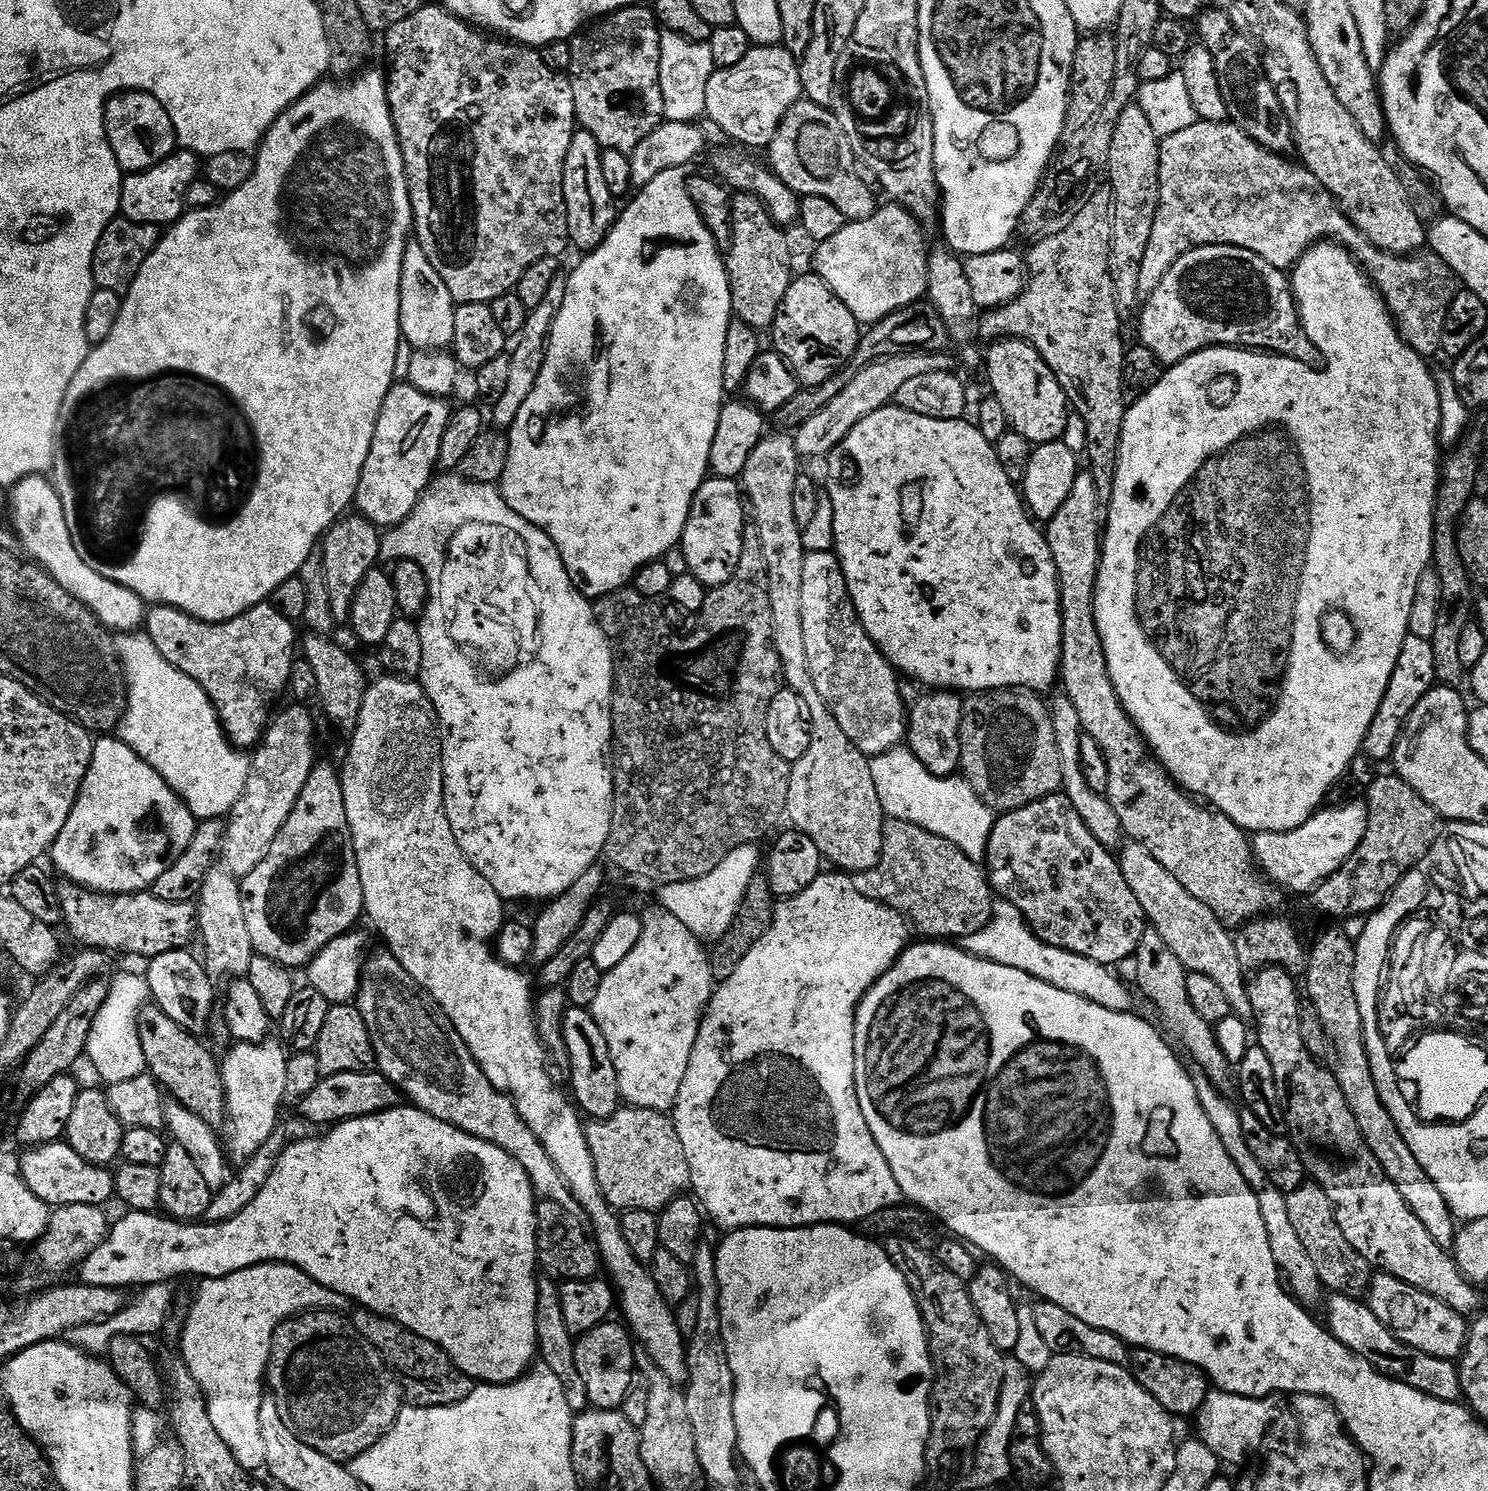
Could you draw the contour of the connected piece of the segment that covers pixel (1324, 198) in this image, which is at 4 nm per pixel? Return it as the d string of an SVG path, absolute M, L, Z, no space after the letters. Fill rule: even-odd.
M1197 120L1194 126L1189 126L1186 130L1178 130L1178 134L1170 134L1163 137L1160 141L1159 150L1159 206L1158 214L1154 218L1154 234L1150 234L1150 246L1146 246L1146 255L1142 257L1142 272L1138 274L1138 290L1141 297L1146 298L1158 286L1158 282L1162 282L1162 278L1166 274L1166 270L1170 270L1170 266L1174 266L1174 262L1178 262L1178 258L1182 254L1186 254L1191 248L1201 248L1202 246L1210 246L1211 244L1225 244L1226 246L1238 246L1250 250L1254 254L1258 254L1258 258L1266 258L1266 262L1270 262L1270 266L1291 270L1296 267L1296 263L1300 261L1302 254L1307 248L1312 248L1315 244L1321 242L1335 242L1342 248L1347 248L1353 256L1356 257L1361 268L1368 274L1373 286L1379 292L1380 297L1384 300L1384 305L1388 307L1388 313L1391 314L1392 320L1396 323L1398 334L1407 342L1419 356L1432 358L1440 352L1440 343L1442 342L1442 321L1446 319L1446 310L1450 308L1450 302L1456 297L1458 291L1458 281L1454 270L1450 270L1450 266L1446 266L1446 262L1442 262L1442 258L1438 258L1431 250L1421 250L1406 256L1398 256L1395 252L1387 252L1378 246L1374 246L1374 242L1370 242L1366 238L1366 234L1362 234L1362 230L1358 230L1358 226L1354 226L1354 222L1350 222L1347 214L1340 209L1340 204L1332 197L1330 190L1326 190L1326 186L1322 186L1322 182L1318 182L1318 178L1314 178L1314 174L1310 174L1310 170L1305 168L1303 163L1295 162L1291 164L1288 158L1283 155L1267 152L1261 144L1255 144L1237 124L1225 122L1206 122L1205 120Z

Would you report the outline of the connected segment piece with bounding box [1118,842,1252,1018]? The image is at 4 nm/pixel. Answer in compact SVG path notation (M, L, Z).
M1125 843L1119 849L1118 859L1126 886L1134 890L1134 898L1138 898L1147 923L1155 932L1162 934L1162 942L1166 942L1166 946L1178 954L1189 972L1214 978L1218 990L1226 994L1226 1002L1235 1015L1251 1017L1248 980L1242 962L1238 962L1233 933L1213 914L1210 906L1206 906L1206 902L1198 902L1198 898L1194 898L1194 894L1190 894L1190 890L1186 890L1186 886L1182 886L1182 882L1178 882L1178 878L1174 878L1174 874L1170 874L1170 870L1166 870L1166 866L1162 866L1162 862L1158 862L1158 858L1146 850L1146 846Z

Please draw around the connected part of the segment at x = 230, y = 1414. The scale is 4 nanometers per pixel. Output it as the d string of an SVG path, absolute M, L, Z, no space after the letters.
M283 1262L255 1264L217 1280L204 1280L201 1285L192 1309L186 1312L184 1332L178 1341L178 1348L188 1364L190 1374L208 1400L210 1422L214 1422L214 1430L218 1430L222 1442L230 1446L235 1460L244 1469L258 1472L258 1469L261 1471L266 1466L266 1446L263 1445L262 1430L259 1429L259 1415L264 1399L262 1390L268 1354L272 1351L272 1336L276 1327L305 1310L344 1310L350 1302L342 1294L314 1282L310 1274Z

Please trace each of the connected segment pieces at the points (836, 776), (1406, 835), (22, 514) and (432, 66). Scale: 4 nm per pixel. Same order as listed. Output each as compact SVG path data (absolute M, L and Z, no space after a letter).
M776 430L776 433L765 435L763 440L758 442L758 446L754 446L754 454L750 454L750 462L746 462L744 474L742 477L742 492L746 497L747 507L750 509L751 519L758 530L758 538L762 542L762 554L766 558L766 574L768 575L768 593L770 594L770 614L772 615L772 641L778 650L778 658L780 659L780 671L782 680L787 687L791 688L794 694L798 694L802 698L802 702L806 702L806 706L810 706L810 718L812 719L812 737L810 738L810 748L806 750L806 754L802 754L800 760L795 761L791 765L792 773L790 774L790 790L788 791L788 807L786 809L787 819L792 819L791 827L795 831L806 834L806 838L810 838L810 842L814 842L814 846L818 846L821 857L825 861L832 863L833 869L839 870L844 874L863 874L869 872L871 868L880 861L882 854L882 842L884 841L884 821L886 819L882 810L882 802L878 802L878 790L874 786L874 774L870 774L870 760L863 752L858 750L858 746L854 746L854 742L850 742L850 738L846 738L846 734L842 734L842 726L838 726L838 722L834 718L834 714L830 714L830 710L826 706L826 702L822 702L822 694L818 694L818 690L814 686L814 678L810 674L810 666L806 658L806 634L802 634L802 562L805 558L804 547L802 546L802 530L798 526L798 522L794 522L793 509L793 491L794 482L802 475L802 457L796 448L795 439L787 431Z
M1377 775L1366 796L1368 829L1362 842L1342 867L1322 881L1310 896L1313 906L1328 916L1347 918L1375 912L1400 885L1400 879L1432 849L1442 832L1441 817L1400 776Z
M44 474L25 476L18 483L11 485L10 492L12 492L10 528L15 539L19 543L20 540L24 543L25 550L29 552L27 555L44 571L49 572L74 598L82 601L100 619L105 628L116 634L139 629L146 611L145 601L126 586L110 582L110 578L102 578L98 570L90 570L90 566L86 566L86 562L78 558L78 550L74 550L62 502L53 481Z
M443 6L420 8L414 14L410 14L410 18L402 18L398 26L383 33L382 39L384 48L388 51L388 105L392 111L392 121L396 127L406 166L415 243L420 244L422 250L426 250L430 266L438 270L438 278L446 282L446 290L450 290L452 299L457 304L490 304L492 300L515 290L522 274L526 274L526 270L530 270L534 262L542 262L542 258L551 256L560 258L563 257L564 251L569 251L568 219L564 201L564 167L570 142L578 130L572 81L565 73L555 72L546 66L535 47L509 42L504 38L493 38L460 17L452 15Z

